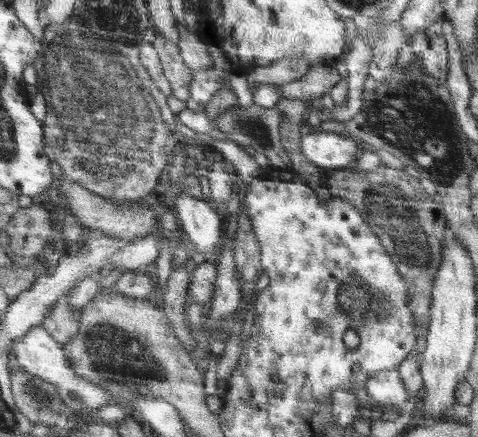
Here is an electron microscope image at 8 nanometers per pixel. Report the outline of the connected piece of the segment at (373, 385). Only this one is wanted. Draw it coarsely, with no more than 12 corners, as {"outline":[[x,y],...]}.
{"outline":[[377,371],[364,387],[399,410],[411,396],[395,371]]}

